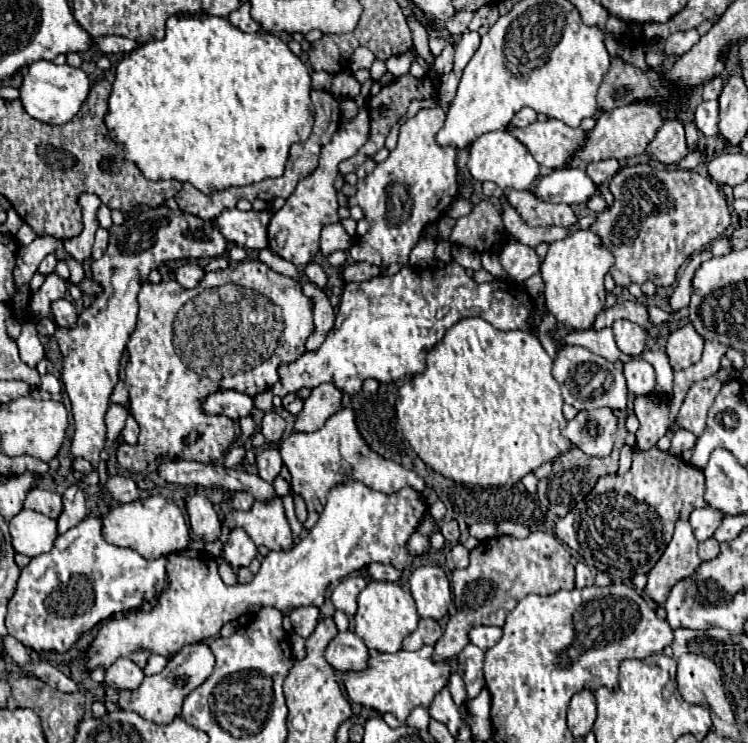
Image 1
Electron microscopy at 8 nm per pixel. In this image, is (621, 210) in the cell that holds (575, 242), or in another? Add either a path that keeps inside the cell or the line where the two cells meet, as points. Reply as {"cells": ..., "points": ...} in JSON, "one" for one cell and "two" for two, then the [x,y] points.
{"cells":"two","points":[[590,228],[601,238],[603,246],[613,253],[614,264],[611,266],[609,273]]}

